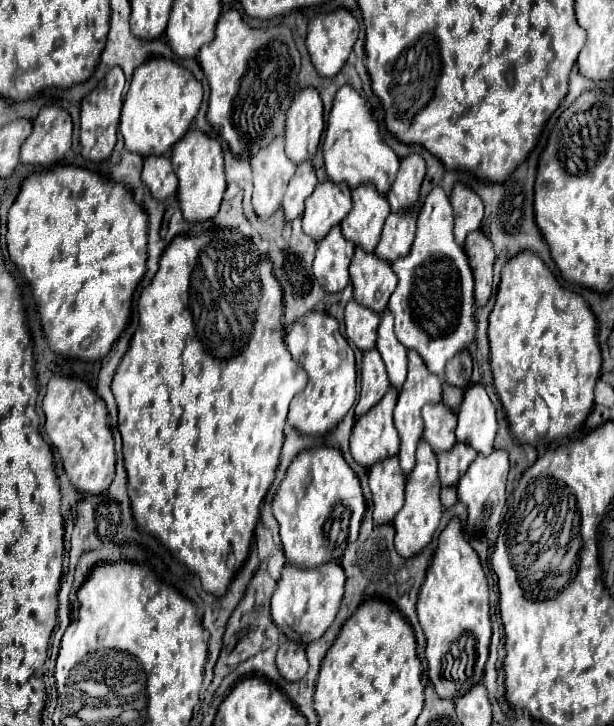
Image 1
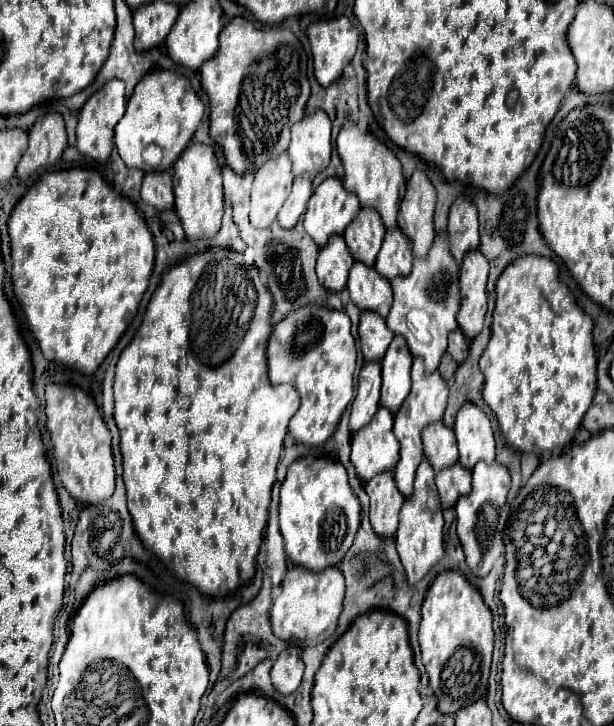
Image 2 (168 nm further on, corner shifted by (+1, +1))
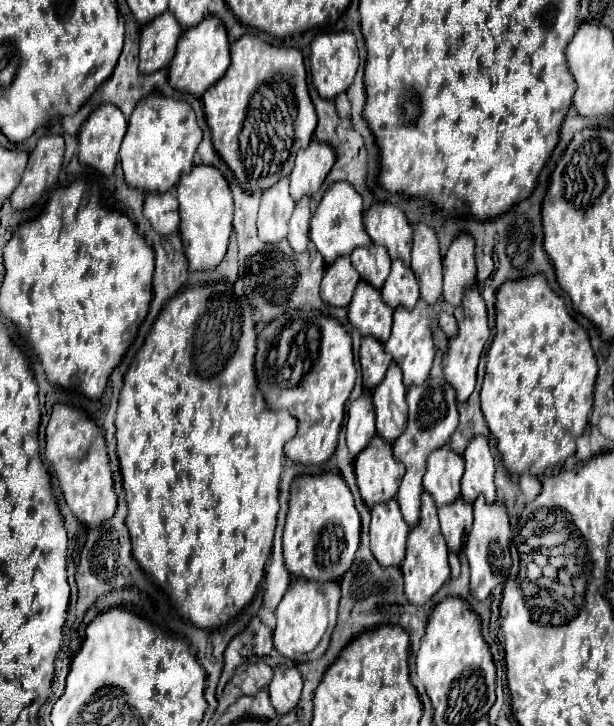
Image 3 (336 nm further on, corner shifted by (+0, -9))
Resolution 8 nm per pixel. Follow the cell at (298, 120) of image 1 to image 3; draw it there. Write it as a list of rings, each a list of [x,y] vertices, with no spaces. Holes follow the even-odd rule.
[[[312,140],[308,148],[302,148],[296,156],[294,170],[290,174],[290,194],[294,196],[294,200],[316,194],[332,166],[334,148],[330,148],[330,144]]]

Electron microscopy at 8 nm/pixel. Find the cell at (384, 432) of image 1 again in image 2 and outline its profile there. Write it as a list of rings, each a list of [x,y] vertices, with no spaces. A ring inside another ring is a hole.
[[[379,408],[373,420],[351,438],[351,464],[361,482],[393,470],[399,462],[399,442],[393,436],[393,414]]]

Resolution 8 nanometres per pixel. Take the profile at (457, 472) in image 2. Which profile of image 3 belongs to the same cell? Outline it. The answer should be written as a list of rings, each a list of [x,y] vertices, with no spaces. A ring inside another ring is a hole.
[[[460,496],[452,504],[440,506],[438,518],[440,518],[440,528],[446,538],[448,548],[452,552],[458,552],[462,548],[466,530],[472,524],[472,504]]]

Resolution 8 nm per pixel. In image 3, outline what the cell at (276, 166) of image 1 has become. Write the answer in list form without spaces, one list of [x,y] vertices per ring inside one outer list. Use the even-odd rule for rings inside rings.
[[[282,178],[272,188],[264,190],[258,210],[260,240],[270,244],[278,244],[280,240],[284,240],[292,210],[294,210],[294,200],[288,192],[288,178]]]

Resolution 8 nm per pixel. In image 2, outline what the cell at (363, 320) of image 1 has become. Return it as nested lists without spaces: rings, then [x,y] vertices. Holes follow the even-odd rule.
[[[369,310],[361,312],[361,322],[359,322],[359,342],[361,342],[361,352],[367,362],[381,360],[385,350],[389,348],[393,340],[393,332],[387,328],[385,320],[379,314],[373,314]]]

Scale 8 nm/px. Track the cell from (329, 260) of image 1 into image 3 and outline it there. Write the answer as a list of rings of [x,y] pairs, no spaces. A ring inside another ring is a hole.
[[[338,256],[332,264],[326,266],[326,272],[320,284],[320,296],[330,306],[348,306],[358,280],[360,276],[350,264],[350,258]]]

